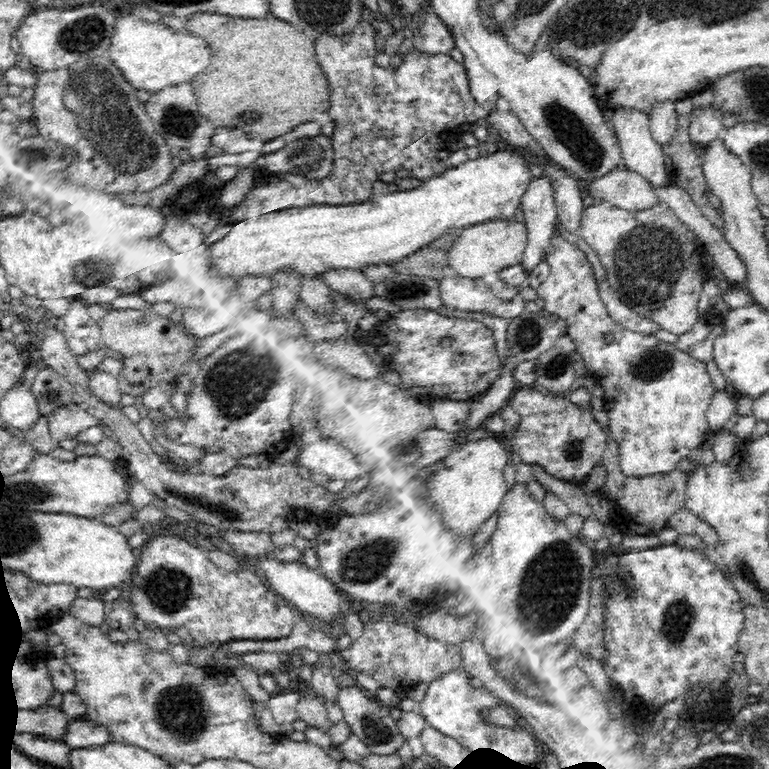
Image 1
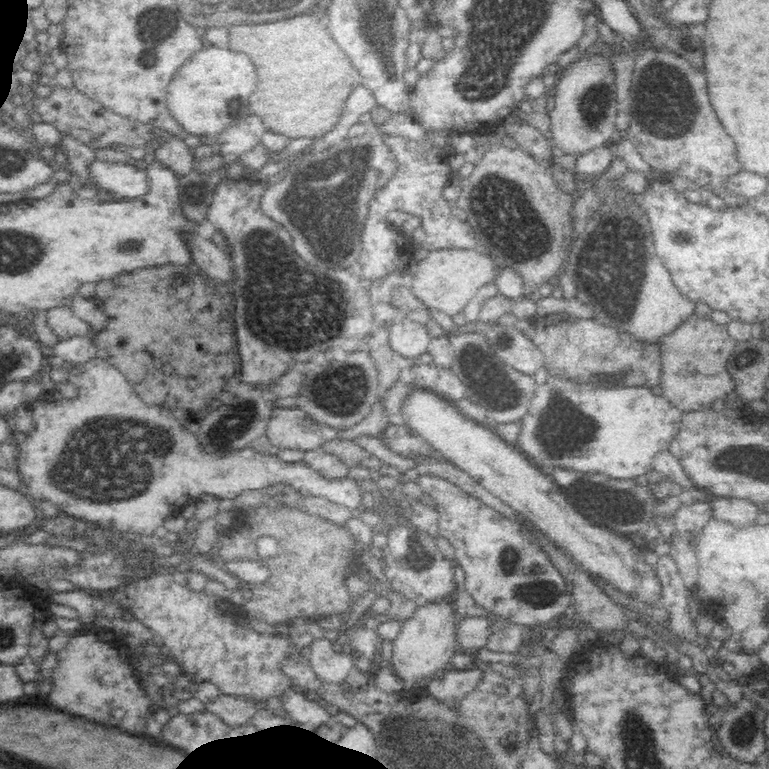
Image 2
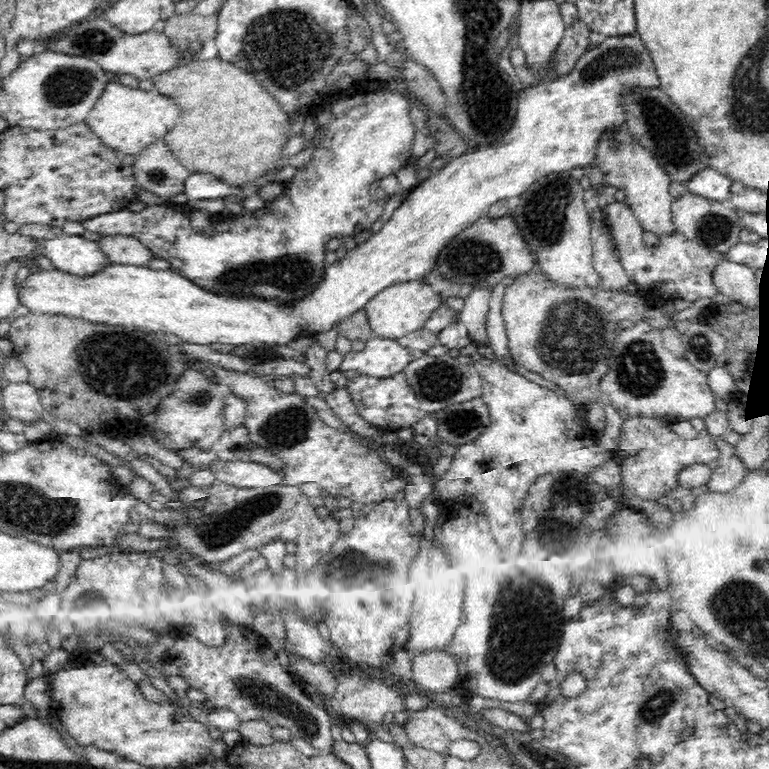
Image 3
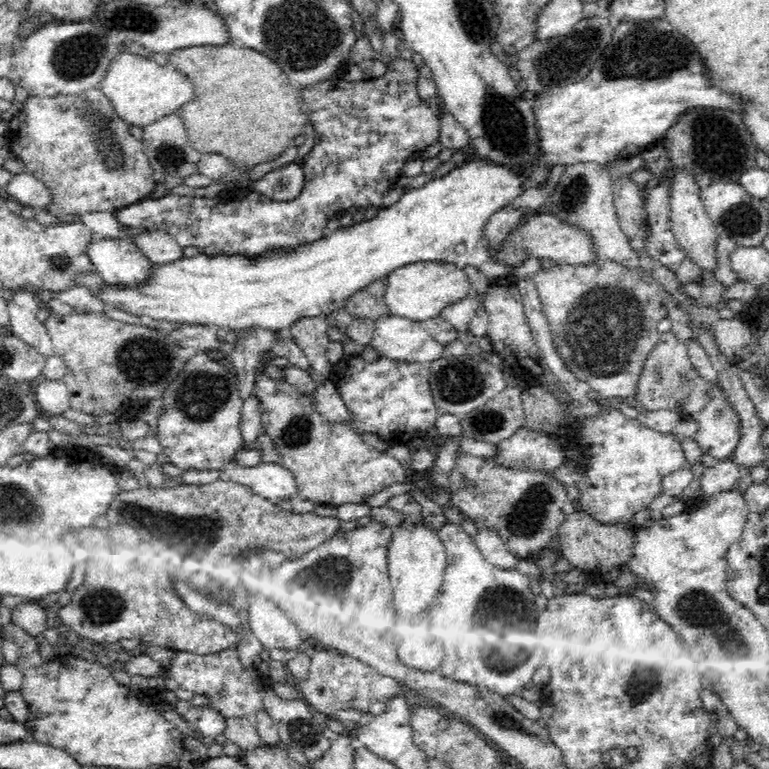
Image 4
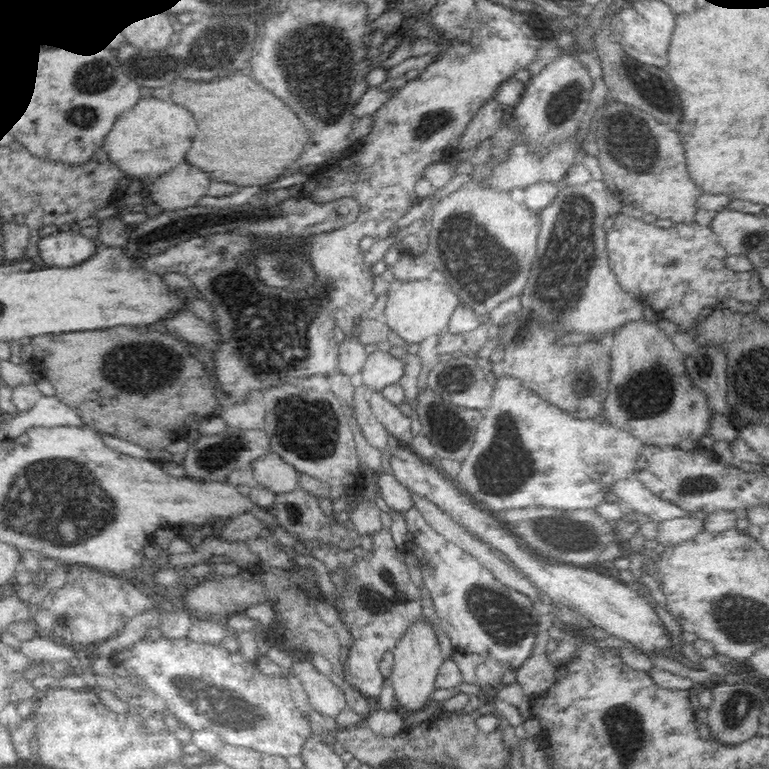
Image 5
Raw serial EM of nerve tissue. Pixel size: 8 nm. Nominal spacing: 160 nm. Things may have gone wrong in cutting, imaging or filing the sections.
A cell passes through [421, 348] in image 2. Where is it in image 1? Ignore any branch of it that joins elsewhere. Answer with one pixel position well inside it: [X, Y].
[470, 294]

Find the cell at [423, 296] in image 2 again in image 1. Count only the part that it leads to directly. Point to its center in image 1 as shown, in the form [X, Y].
[488, 246]

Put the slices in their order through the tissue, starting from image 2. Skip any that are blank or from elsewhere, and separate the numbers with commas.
2, 5, 3, 4, 1

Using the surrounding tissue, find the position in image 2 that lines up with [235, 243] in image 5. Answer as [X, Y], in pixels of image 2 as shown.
[280, 194]

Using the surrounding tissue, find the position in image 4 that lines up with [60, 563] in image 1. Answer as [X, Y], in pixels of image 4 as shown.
[12, 565]

